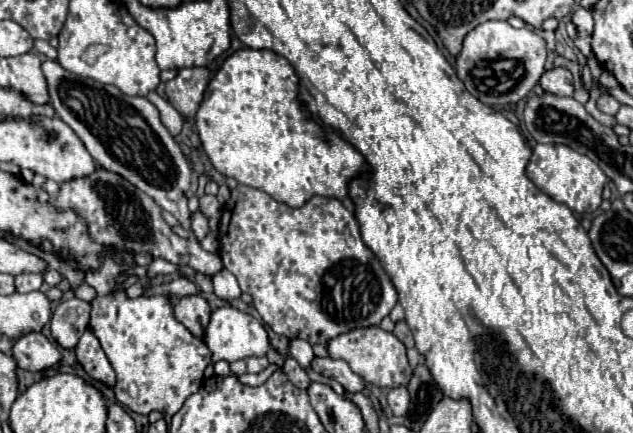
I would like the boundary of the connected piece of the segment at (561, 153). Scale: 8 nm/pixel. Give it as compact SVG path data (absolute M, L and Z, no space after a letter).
M537 144L533 148L525 174L539 190L549 194L555 202L567 204L573 212L579 212L579 214L595 212L599 208L601 192L603 192L603 186L607 184L607 176L591 158L563 144Z

